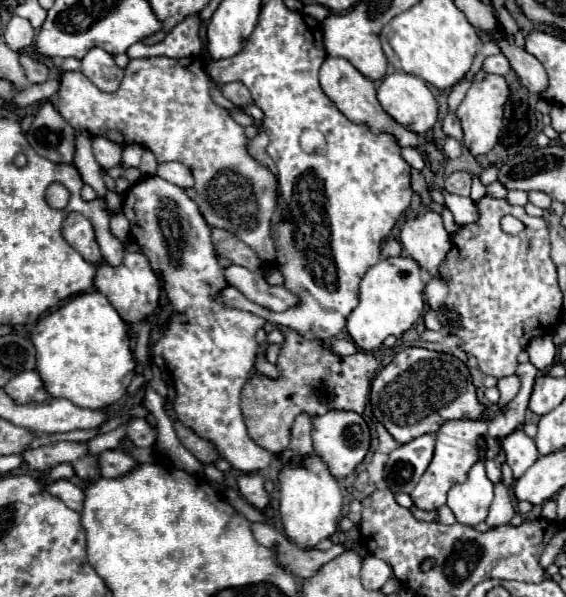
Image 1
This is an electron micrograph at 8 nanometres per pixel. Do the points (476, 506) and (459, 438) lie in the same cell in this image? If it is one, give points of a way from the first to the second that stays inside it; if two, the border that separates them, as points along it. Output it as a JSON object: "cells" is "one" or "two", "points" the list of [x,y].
{"cells":"two","points":[[446,505],[448,491],[454,485],[466,481],[468,471],[479,459],[479,446],[481,443]]}

